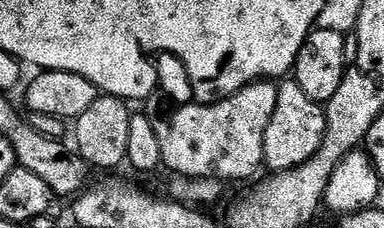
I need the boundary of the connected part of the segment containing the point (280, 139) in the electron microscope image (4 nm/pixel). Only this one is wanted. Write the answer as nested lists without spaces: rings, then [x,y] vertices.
[[[293,81],[283,82],[278,84],[277,109],[273,109],[269,129],[265,129],[263,161],[266,170],[271,173],[292,171],[305,161],[309,161],[309,157],[313,157],[317,153],[317,149],[321,149],[327,128],[326,110],[309,97],[305,97],[301,85],[297,85]]]

